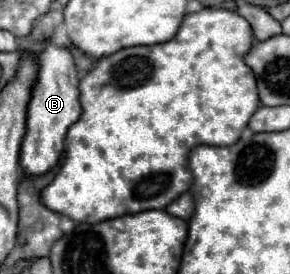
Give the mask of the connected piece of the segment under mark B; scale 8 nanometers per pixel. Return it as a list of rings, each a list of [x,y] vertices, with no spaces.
[[[45,44],[45,48],[37,54],[39,58],[39,74],[37,84],[31,94],[31,102],[27,106],[27,134],[21,144],[19,164],[27,176],[41,176],[57,166],[63,146],[65,134],[73,122],[81,116],[79,106],[79,74],[73,64],[73,56],[65,48],[57,48],[53,44]]]

